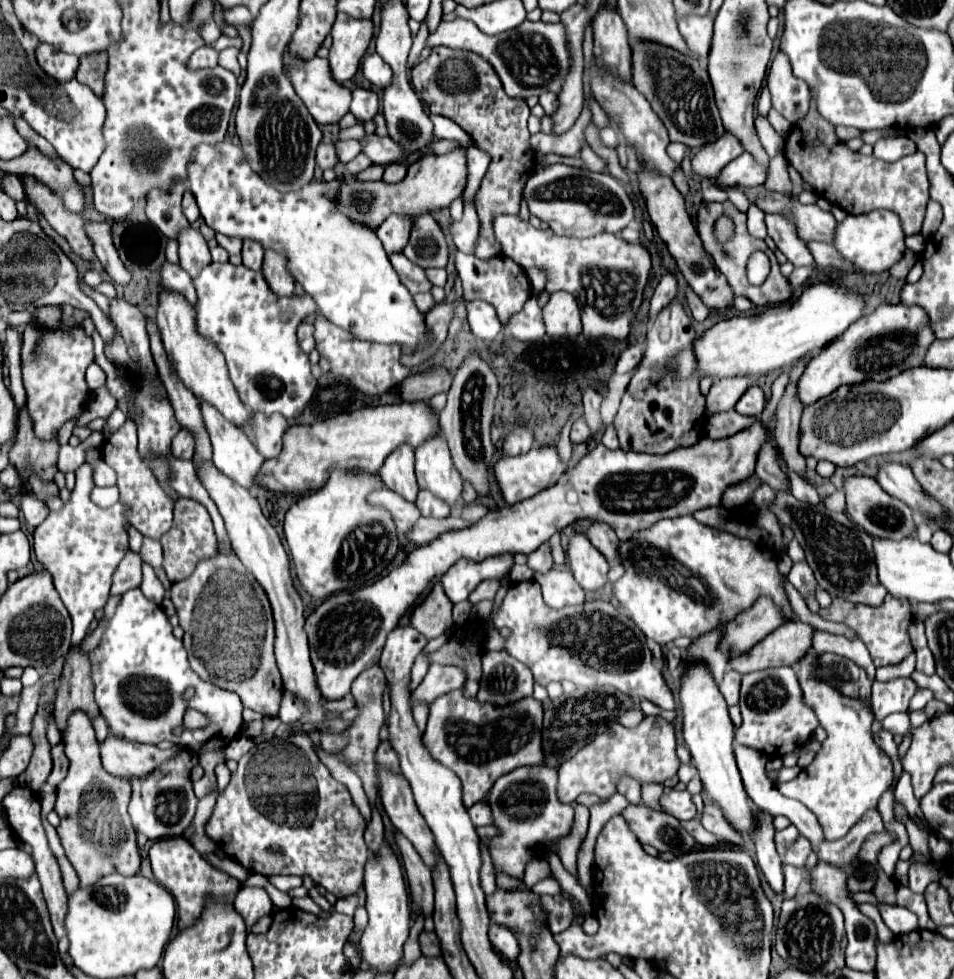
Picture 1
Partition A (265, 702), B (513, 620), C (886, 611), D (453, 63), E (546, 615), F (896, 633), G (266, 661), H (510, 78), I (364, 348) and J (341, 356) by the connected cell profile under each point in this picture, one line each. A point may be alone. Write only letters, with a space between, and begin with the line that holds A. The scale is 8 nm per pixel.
A G
B E
C F
D
H
I J

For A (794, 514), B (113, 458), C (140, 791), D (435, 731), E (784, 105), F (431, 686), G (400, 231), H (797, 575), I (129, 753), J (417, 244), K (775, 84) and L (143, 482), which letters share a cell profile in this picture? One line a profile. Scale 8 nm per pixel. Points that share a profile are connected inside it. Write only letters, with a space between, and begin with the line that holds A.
A
B L
C
D
E K
F
G
H
I
J

